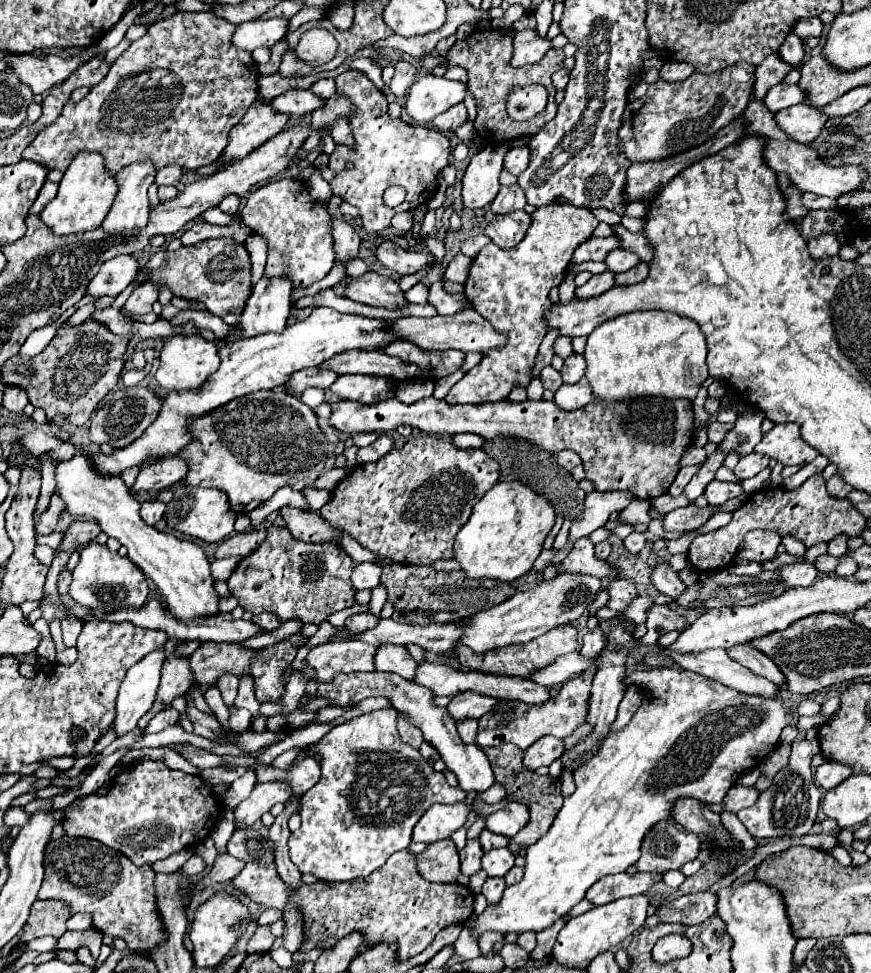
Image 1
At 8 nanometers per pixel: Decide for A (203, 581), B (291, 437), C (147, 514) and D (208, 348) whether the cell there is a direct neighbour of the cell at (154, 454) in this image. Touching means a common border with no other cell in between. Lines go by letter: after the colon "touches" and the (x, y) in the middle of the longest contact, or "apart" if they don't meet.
A: touches (95, 469)
B: touches (219, 407)
C: apart
D: touches (206, 378)

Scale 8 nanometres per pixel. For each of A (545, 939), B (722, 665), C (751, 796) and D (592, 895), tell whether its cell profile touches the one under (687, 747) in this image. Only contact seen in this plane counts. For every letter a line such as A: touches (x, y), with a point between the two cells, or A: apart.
A: touches (550, 925)
B: touches (728, 685)
C: touches (727, 791)
D: touches (600, 879)

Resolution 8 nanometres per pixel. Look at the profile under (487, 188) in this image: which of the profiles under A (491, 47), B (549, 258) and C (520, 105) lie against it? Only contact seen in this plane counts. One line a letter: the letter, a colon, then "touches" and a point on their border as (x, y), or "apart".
A: touches (496, 142)
B: apart
C: apart

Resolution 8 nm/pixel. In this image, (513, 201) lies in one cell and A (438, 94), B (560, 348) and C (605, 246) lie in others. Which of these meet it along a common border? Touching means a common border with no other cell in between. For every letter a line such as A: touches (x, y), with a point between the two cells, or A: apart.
A: apart
B: apart
C: apart

